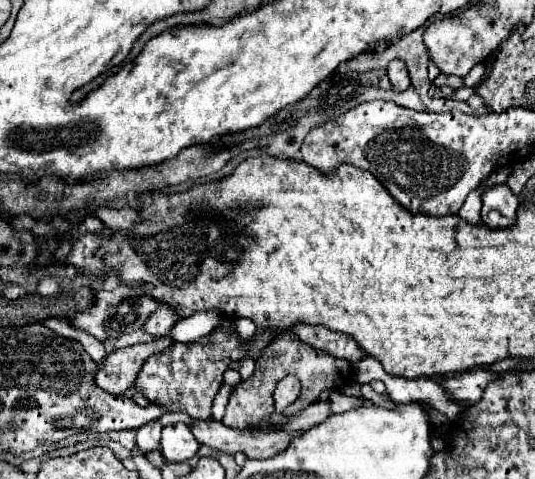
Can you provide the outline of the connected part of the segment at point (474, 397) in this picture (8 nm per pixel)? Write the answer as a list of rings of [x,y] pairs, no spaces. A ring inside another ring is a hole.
[[[476,369],[472,373],[464,373],[460,377],[448,379],[442,387],[454,395],[458,403],[464,407],[470,407],[472,403],[478,403],[478,399],[484,395],[484,387],[492,381],[496,381],[502,373],[492,373],[484,369]]]

